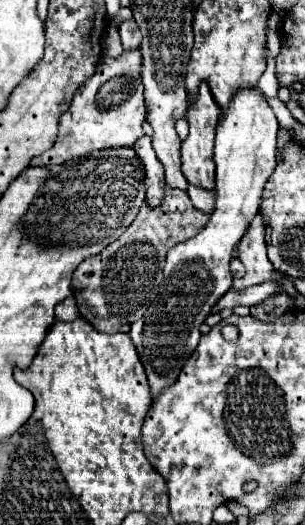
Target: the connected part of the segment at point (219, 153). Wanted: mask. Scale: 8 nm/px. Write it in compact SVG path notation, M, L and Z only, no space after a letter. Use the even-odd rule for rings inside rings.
M244 87L238 89L232 95L232 101L228 103L228 109L222 111L220 121L216 125L216 143L214 143L214 163L216 163L216 209L210 213L208 223L196 233L196 237L190 237L188 241L176 243L172 251L168 251L166 265L164 265L164 279L158 289L158 297L148 307L148 311L130 325L130 339L134 341L134 347L140 355L140 361L148 375L148 385L152 397L160 397L162 391L172 387L176 383L176 377L180 375L180 369L184 367L186 359L194 353L198 341L200 341L200 325L204 323L206 315L212 311L212 307L220 301L220 297L232 287L232 275L230 275L230 259L232 251L248 231L250 221L256 217L262 201L262 189L272 175L276 167L276 135L278 135L278 121L268 105L264 93L256 87Z

